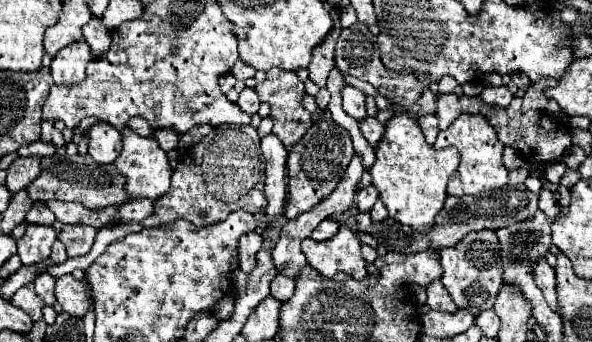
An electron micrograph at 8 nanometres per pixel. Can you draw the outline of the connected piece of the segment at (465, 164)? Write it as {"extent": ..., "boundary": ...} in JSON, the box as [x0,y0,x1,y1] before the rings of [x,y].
{"extent":[434,115,508,197],"boundary":[[[460,115],[446,131],[440,131],[434,143],[434,149],[444,149],[448,145],[456,147],[460,153],[458,171],[450,177],[446,187],[448,195],[454,195],[454,197],[478,195],[482,191],[500,189],[508,183],[508,171],[502,165],[504,145],[498,143],[498,137],[494,135],[494,127],[482,115]]]}

